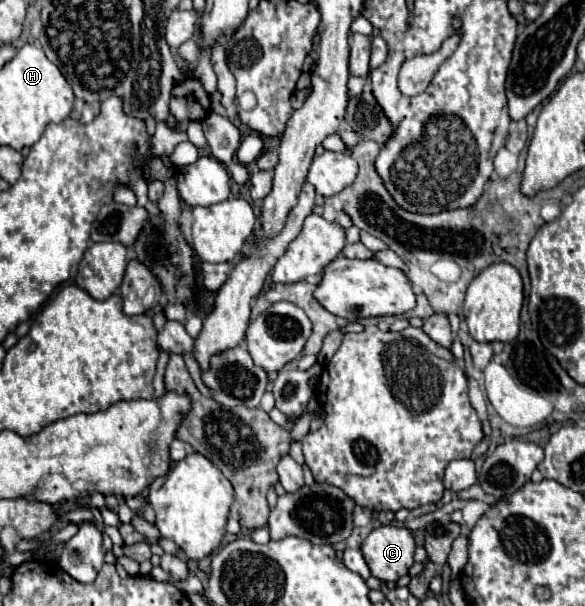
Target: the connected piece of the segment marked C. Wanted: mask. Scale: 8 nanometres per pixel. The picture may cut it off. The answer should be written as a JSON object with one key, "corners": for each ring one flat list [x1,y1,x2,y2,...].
{"corners":[[379,526,361,544,371,574,383,582,395,582,413,566,415,540,403,526]]}

